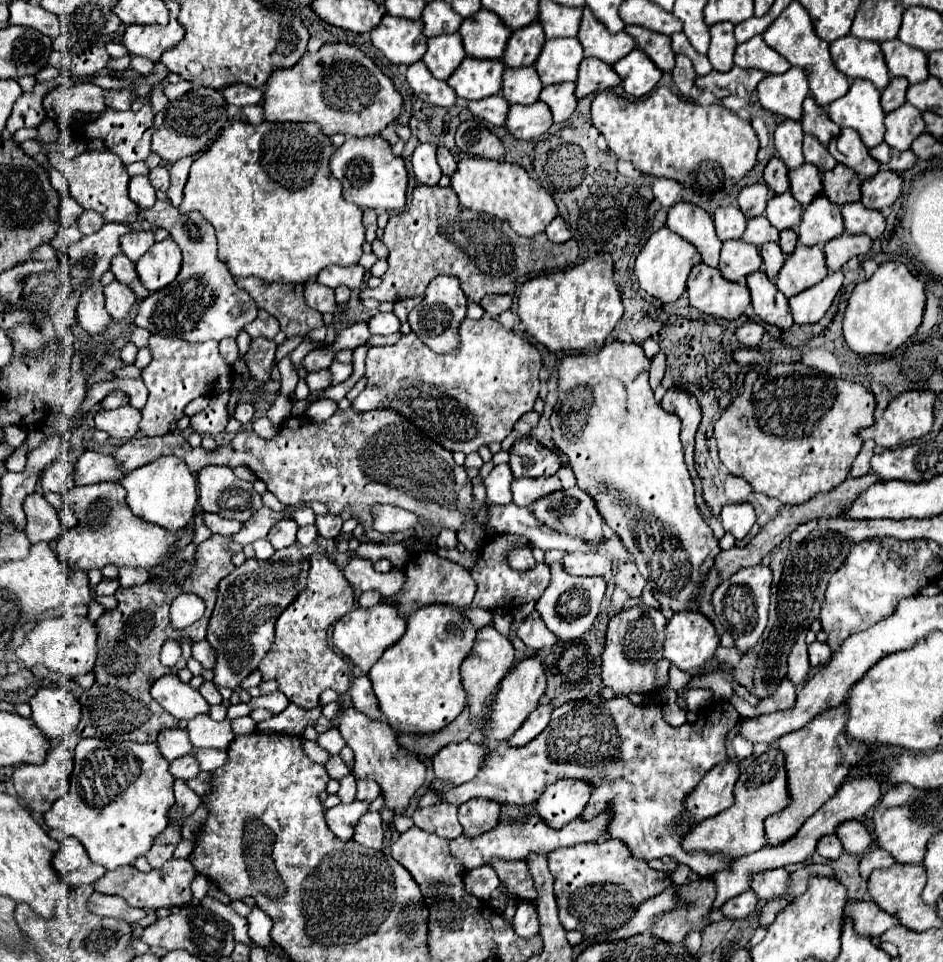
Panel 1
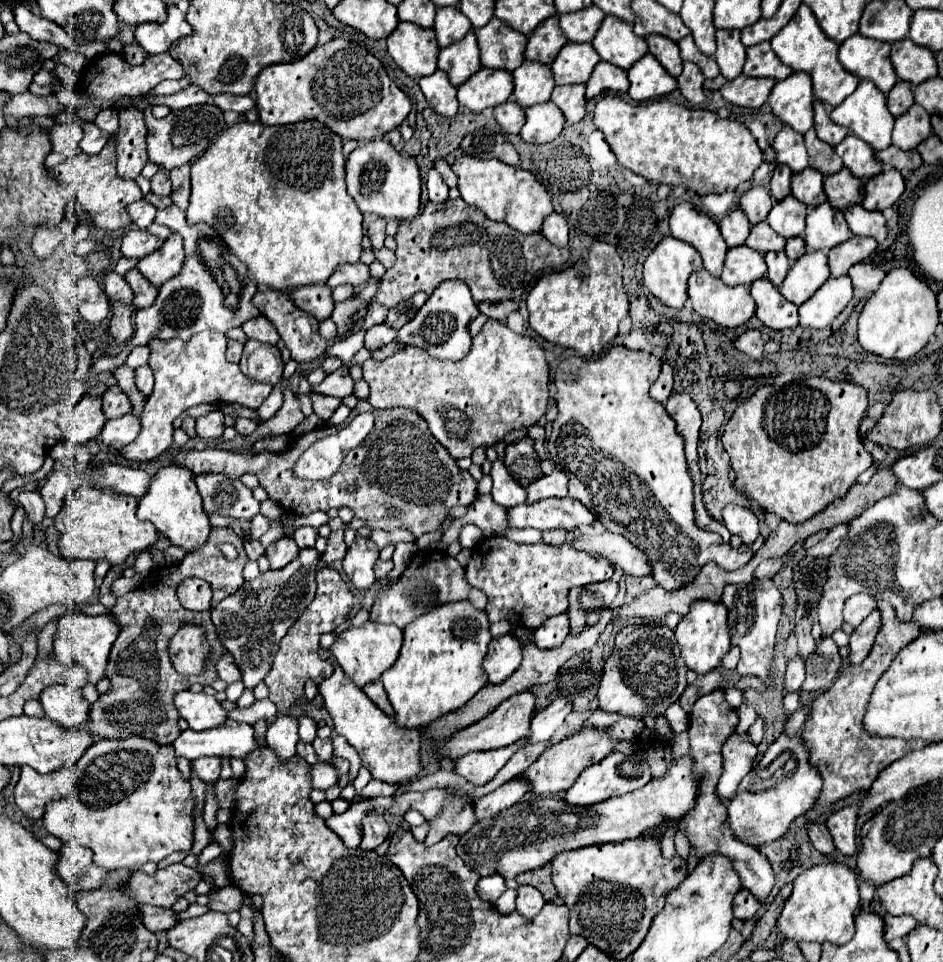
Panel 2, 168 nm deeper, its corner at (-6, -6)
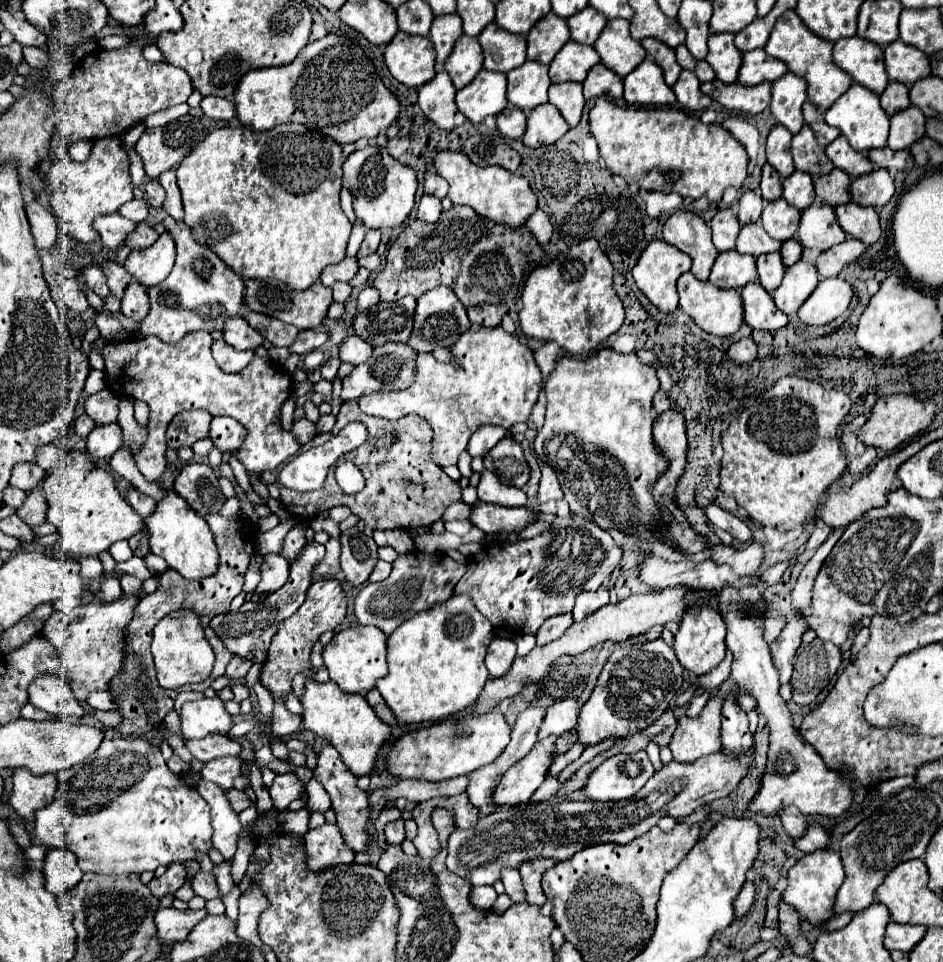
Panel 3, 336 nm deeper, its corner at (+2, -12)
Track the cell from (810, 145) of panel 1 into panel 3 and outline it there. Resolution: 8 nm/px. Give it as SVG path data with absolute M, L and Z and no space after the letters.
M802 126L802 130L792 138L792 156L794 156L794 166L796 170L808 172L814 178L828 174L834 164L832 160L824 154L824 148L816 142L816 136L810 126Z

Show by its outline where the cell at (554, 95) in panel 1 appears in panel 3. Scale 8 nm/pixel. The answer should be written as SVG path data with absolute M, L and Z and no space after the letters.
M560 82L550 86L550 104L554 104L570 128L576 128L582 110L584 110L584 96L580 82Z

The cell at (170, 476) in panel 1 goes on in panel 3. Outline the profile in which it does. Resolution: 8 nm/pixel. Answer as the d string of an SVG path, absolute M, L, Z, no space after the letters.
M170 490L168 496L162 502L158 502L156 512L152 516L148 516L144 522L148 528L150 552L156 556L162 556L168 562L168 568L176 570L180 576L184 576L188 580L202 580L202 578L216 574L220 556L216 550L214 536L212 536L208 524L204 522L204 518L198 516L184 502L184 498L180 498L174 490Z

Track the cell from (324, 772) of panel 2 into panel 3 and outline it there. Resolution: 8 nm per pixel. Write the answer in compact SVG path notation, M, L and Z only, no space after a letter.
M286 772L286 774L276 774L272 786L270 786L270 796L274 802L276 810L284 810L288 808L288 804L296 798L302 796L304 792L304 784L300 782L300 778L294 772Z

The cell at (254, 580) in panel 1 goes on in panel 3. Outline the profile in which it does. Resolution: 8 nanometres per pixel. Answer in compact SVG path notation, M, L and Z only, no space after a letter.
M308 542L306 548L302 550L300 558L296 558L296 562L290 564L290 578L288 582L276 592L266 596L264 600L252 600L252 602L244 602L240 610L236 612L228 612L228 614L220 614L212 620L212 628L216 630L216 634L220 634L222 642L226 644L226 648L232 654L238 654L242 658L254 660L258 654L266 654L272 636L276 634L276 626L292 616L292 610L300 608L304 598L306 598L306 590L312 584L312 570L314 566L324 558L324 546L318 542Z

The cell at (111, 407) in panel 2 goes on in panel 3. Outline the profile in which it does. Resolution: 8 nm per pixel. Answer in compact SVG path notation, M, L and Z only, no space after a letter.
M104 388L86 398L84 410L96 424L112 424L118 416L118 396Z

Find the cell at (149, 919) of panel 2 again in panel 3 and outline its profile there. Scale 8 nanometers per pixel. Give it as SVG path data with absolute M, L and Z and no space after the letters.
M160 908L156 912L156 928L158 938L162 942L182 942L190 934L190 930L206 916L206 910L176 910L176 908Z

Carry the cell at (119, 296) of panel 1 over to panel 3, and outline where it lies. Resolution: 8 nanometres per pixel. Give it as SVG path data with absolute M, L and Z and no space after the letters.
M86 264L82 268L82 276L84 276L84 284L88 290L92 290L94 294L98 294L100 298L106 298L110 294L110 288L106 284L106 274L102 272L102 268L98 264Z

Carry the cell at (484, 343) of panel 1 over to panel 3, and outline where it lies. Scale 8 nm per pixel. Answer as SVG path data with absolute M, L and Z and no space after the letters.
M500 326L484 330L468 330L450 348L458 368L438 362L430 354L418 354L416 382L404 392L368 394L358 400L360 410L368 416L398 420L404 414L418 414L434 428L432 460L438 466L458 462L472 432L484 424L510 428L516 422L526 422L540 394L542 374L532 358L532 350Z

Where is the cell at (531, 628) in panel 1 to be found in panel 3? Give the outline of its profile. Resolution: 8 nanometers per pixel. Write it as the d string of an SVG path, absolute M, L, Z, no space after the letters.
M560 614L560 616L548 618L548 620L540 626L540 630L538 630L538 634L536 634L538 646L544 646L544 644L548 644L548 642L560 638L560 636L572 626L572 622L574 622L574 620L572 620L572 614Z

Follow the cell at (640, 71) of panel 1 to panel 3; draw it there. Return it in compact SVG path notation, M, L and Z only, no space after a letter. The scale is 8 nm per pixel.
M646 58L634 72L624 78L624 100L634 104L674 104L676 96L666 86L660 66Z

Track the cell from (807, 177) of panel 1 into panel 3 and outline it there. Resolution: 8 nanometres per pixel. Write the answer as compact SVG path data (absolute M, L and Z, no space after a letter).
M796 170L792 176L784 178L784 182L782 182L782 198L790 206L796 206L798 210L806 210L816 200L812 176L806 174L806 172Z

